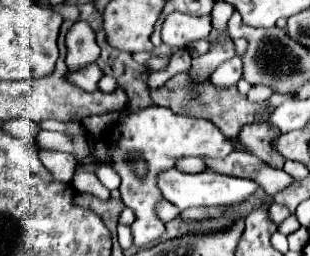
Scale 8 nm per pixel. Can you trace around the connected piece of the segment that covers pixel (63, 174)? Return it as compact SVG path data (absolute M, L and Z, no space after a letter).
M39 151L39 159L55 175L57 181L63 181L63 183L71 181L71 173L73 173L73 167L75 167L75 155Z

